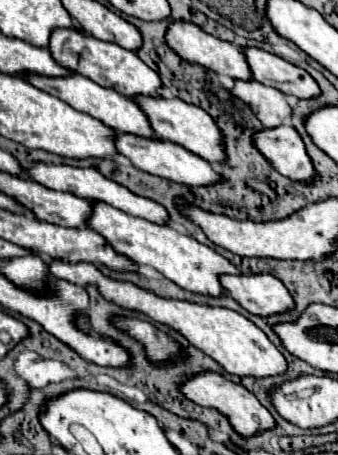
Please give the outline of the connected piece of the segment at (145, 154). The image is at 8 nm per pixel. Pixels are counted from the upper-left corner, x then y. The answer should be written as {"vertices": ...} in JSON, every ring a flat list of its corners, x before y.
{"vertices":[[120,134,116,140,116,148,120,154,124,154,126,158,132,160,134,166,138,166,144,172,150,172,154,176,178,182,178,184,186,184,186,186,214,186,218,182,222,182,222,174,204,158,188,152,186,148,170,142,170,140,146,140,146,138,138,138,132,134]]}

